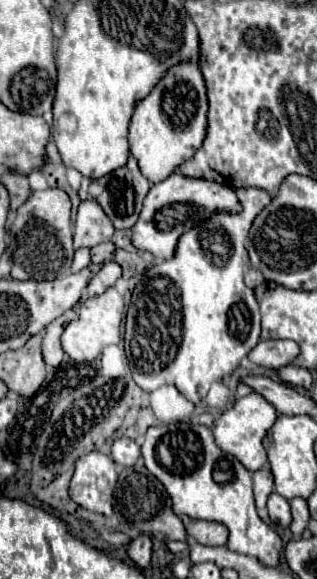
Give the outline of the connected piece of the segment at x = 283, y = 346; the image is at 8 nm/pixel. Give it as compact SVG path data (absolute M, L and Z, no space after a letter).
M260 341L252 351L250 351L250 361L262 365L262 367L284 367L298 357L298 343L294 341Z

